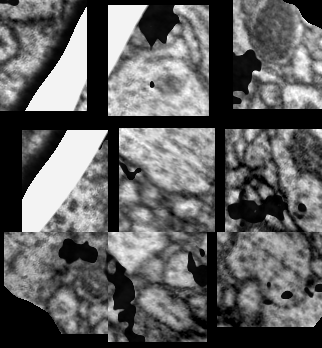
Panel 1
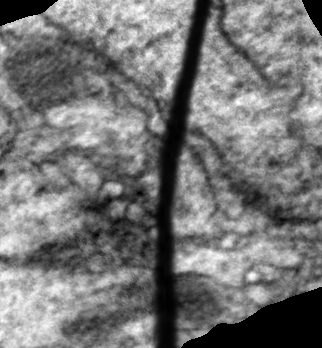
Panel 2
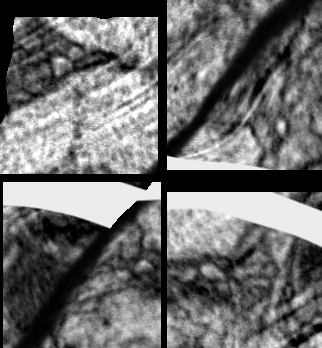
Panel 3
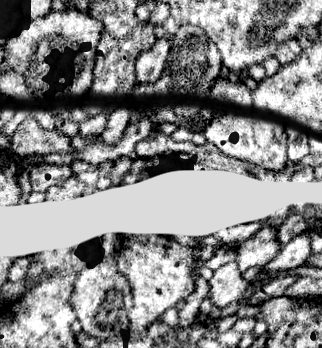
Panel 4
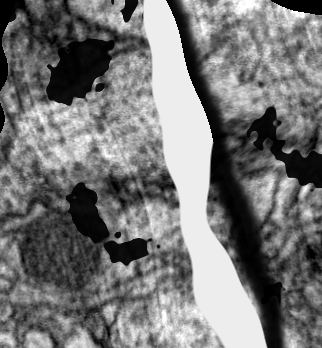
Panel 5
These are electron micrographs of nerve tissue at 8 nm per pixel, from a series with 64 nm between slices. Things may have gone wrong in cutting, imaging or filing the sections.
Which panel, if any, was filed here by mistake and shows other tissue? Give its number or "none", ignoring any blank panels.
4

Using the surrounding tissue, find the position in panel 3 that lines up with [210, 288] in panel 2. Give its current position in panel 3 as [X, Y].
[320, 200]

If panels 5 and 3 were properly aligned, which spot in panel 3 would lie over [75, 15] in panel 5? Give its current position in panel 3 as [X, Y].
[46, 29]

